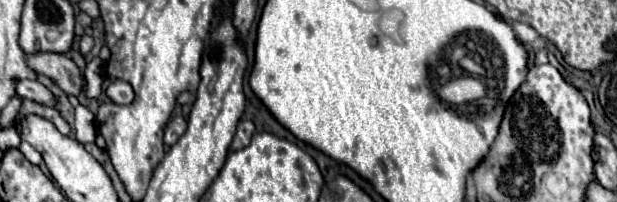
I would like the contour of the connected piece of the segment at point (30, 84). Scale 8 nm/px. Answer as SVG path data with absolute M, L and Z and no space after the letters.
M18 79L16 81L16 93L20 97L26 97L26 99L32 99L38 103L52 103L54 105L54 95L34 79Z

